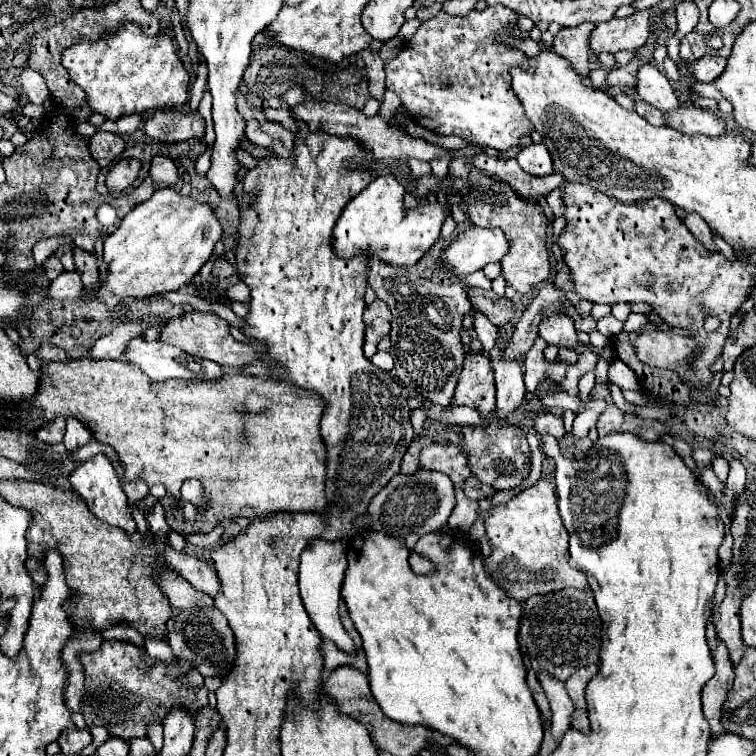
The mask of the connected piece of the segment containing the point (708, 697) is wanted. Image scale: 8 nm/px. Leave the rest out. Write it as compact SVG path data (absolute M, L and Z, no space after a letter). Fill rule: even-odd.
M718 641L718 647L714 651L714 667L716 673L714 677L708 681L708 685L702 689L702 707L704 707L704 717L708 719L710 727L712 727L712 735L722 735L726 733L726 729L720 723L720 709L722 703L726 701L728 689L732 687L734 681L734 669L728 657L728 649L724 647L722 641Z

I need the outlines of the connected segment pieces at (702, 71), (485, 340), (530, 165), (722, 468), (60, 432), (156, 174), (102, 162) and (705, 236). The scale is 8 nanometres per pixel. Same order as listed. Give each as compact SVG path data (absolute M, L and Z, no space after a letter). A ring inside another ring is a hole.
M704 55L700 61L696 61L696 65L688 65L688 69L692 69L692 75L698 81L710 83L724 73L726 59L724 57L714 57L714 55Z
M474 313L474 331L478 335L478 339L482 341L484 351L490 351L496 345L498 339L498 327L492 325L482 313Z
M540 143L540 145L530 145L526 149L522 149L518 153L518 163L520 167L530 173L530 175L536 175L536 177L544 177L544 175L550 175L554 173L554 167L552 167L552 157L548 153L548 149Z
M718 457L712 462L713 471L719 480L724 482L728 477L729 462L723 457Z
M54 419L52 423L48 423L46 427L42 427L36 437L42 441L42 443L48 443L48 445L56 445L56 443L62 443L64 439L64 429L66 429L66 421L64 419Z
M154 157L150 165L150 179L156 187L174 187L178 181L178 167L168 157Z
M98 131L90 137L90 155L94 161L98 161L100 167L108 167L112 165L112 161L124 151L126 143L120 135L116 133L104 133L104 131Z
M688 213L686 219L684 219L684 225L690 229L690 233L692 233L708 251L710 251L710 249L712 249L712 251L718 251L714 239L712 239L712 231L708 229L708 223L706 223L704 219L700 219L700 217Z

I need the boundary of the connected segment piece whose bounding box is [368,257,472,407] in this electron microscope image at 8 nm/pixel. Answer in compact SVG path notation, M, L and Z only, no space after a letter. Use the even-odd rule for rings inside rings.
M376 257L368 259L368 267L368 287L372 287L376 297L382 299L392 311L390 353L394 357L394 373L404 385L412 387L428 401L448 407L466 359L460 331L456 331L460 327L458 321L464 319L472 309L464 293L464 283L438 285L430 279L410 275L410 271L406 271L404 267L384 265L382 261L376 261ZM442 313L446 329L450 331L442 331Z

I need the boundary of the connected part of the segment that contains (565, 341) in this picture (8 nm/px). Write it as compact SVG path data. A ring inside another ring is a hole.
M556 313L552 317L542 319L538 329L540 329L540 337L546 339L546 343L550 343L550 345L570 347L570 349L576 349L576 345L578 345L574 321L572 321L572 317L564 315L564 313Z

